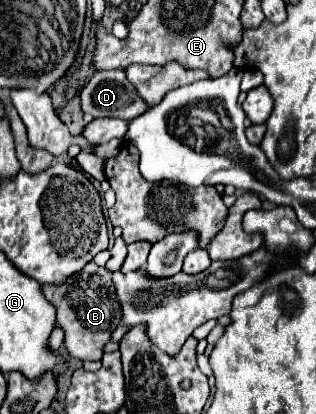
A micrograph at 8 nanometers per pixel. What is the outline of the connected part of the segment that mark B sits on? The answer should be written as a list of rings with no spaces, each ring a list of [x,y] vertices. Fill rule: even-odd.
[[[90,262],[70,282],[62,286],[46,284],[42,286],[42,292],[58,310],[56,326],[64,328],[66,332],[64,344],[70,356],[80,360],[100,360],[104,354],[104,346],[110,342],[112,332],[120,326],[122,320],[122,304],[116,296],[110,272]]]

